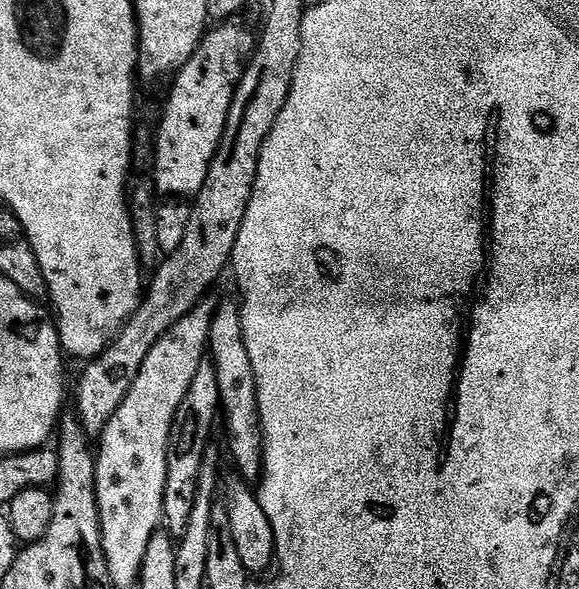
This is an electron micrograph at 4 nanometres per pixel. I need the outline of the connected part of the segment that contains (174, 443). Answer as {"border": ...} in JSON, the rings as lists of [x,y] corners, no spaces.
{"border":[[[206,358],[198,366],[198,374],[194,374],[190,390],[186,390],[178,411],[174,413],[174,422],[170,426],[170,442],[166,446],[166,490],[162,494],[162,524],[176,538],[186,530],[186,522],[190,522],[190,510],[198,492],[198,474],[204,465],[204,456],[210,450],[208,439],[212,436],[212,427],[215,424],[217,427],[218,424],[219,403],[214,366],[211,359]]]}

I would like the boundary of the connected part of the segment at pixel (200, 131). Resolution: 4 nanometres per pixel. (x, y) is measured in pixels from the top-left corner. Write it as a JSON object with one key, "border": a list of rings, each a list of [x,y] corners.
{"border":[[[220,22],[215,25],[216,29],[213,27],[205,31],[204,39],[200,41],[194,54],[190,54],[190,58],[178,69],[171,81],[173,84],[168,92],[168,101],[164,104],[164,117],[156,132],[155,191],[165,197],[192,198],[202,190],[202,182],[206,180],[210,162],[224,133],[233,91],[244,72],[246,58],[251,57],[254,51],[254,32],[246,25],[236,23],[240,22]]]}

